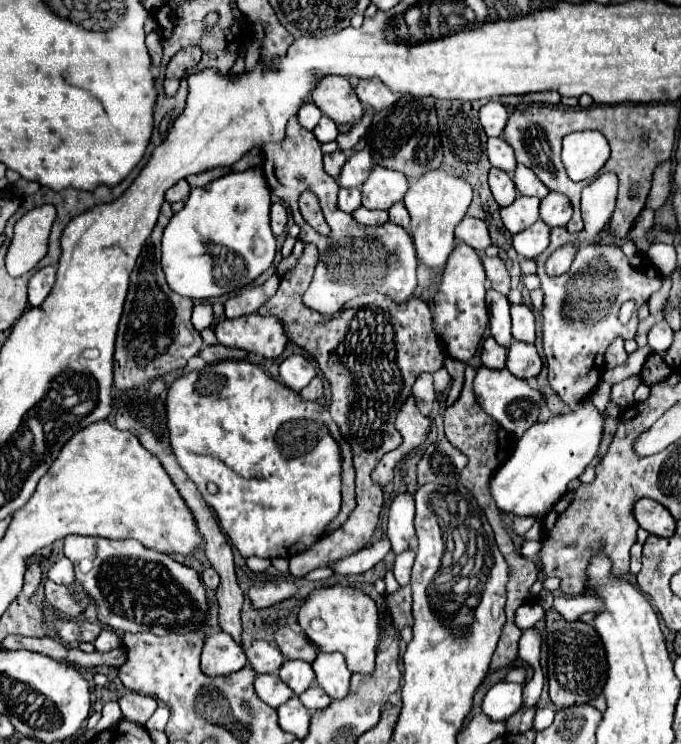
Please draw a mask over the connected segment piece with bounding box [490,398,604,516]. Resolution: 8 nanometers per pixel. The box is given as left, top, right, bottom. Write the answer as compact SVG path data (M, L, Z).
M592 398L566 414L552 416L550 420L528 428L518 440L514 454L492 476L490 492L498 508L518 516L548 512L564 496L568 482L582 476L586 466L596 458L602 432L602 412L592 404Z

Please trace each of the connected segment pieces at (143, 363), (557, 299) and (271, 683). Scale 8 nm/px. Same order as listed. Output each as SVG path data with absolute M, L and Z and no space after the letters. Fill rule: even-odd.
M164 202L160 218L152 234L148 236L136 260L136 266L130 274L130 290L124 304L124 314L120 320L116 352L114 352L114 386L118 392L130 388L144 388L154 378L164 376L170 370L184 368L186 362L202 348L200 332L190 322L190 314L194 306L192 300L174 294L168 288L164 280L164 272L160 268L160 238L172 214L174 212L170 204Z
M538 220L534 222L534 226L514 236L514 250L518 252L518 256L536 258L540 254L536 258L536 264L544 290L542 338L544 354L548 360L548 382L552 390L562 398L562 402L566 402L570 408L590 396L598 386L604 366L604 352L610 342L616 336L630 340L636 334L636 328L626 328L618 322L620 306L626 300L634 300L636 306L642 306L652 296L652 292L660 290L660 276L654 266L650 266L646 258L632 264L618 246L600 245L597 240L600 230L602 228L586 228L579 233L570 233L565 227L555 227L550 234L550 226ZM564 244L578 246L576 258L566 274L548 276L544 268L546 258Z
M258 674L254 682L256 694L272 708L278 708L286 700L294 698L296 694L278 678L278 674Z

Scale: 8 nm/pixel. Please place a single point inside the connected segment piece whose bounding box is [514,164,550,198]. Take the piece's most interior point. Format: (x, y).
(528, 185)

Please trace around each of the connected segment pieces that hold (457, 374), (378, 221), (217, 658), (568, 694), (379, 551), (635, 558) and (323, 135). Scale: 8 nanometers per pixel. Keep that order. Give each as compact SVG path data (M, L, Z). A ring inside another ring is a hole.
M446 358L446 362L444 362L444 368L448 370L448 374L450 374L450 378L452 378L452 386L450 386L450 392L448 392L448 404L452 404L456 398L458 398L458 394L460 394L460 390L462 390L462 384L464 384L464 362L458 362L458 360L454 360L454 358Z
M360 206L352 216L362 226L382 226L384 222L388 222L388 212L386 210L368 210L364 206Z
M216 632L204 642L200 668L206 676L228 676L246 664L244 650L228 634Z
M554 608L546 612L546 642L548 642L548 678L550 700L556 708L586 704L602 694L606 684L606 650L592 624L580 620L566 622Z
M386 538L374 542L370 548L366 550L360 550L358 554L354 556L348 556L348 558L342 558L342 562L334 562L330 564L338 574L362 574L366 570L370 570L374 564L380 562L380 558L386 556L386 550L388 550L388 542Z
M635 543L631 548L630 573L637 575L642 567L642 549L643 545Z
M322 116L318 126L314 128L314 136L318 138L318 142L332 142L338 136L338 126L334 124L334 120L330 120L328 116Z

